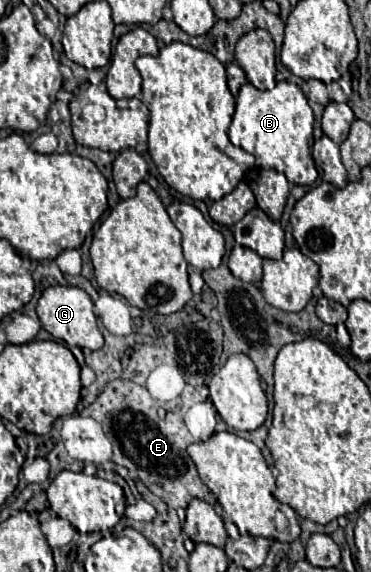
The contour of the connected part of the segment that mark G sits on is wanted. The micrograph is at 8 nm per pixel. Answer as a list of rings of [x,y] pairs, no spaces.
[[[51,286],[47,288],[37,304],[37,316],[41,320],[41,326],[53,336],[55,340],[61,340],[67,346],[79,346],[89,350],[101,350],[103,348],[103,336],[97,328],[97,316],[93,314],[93,302],[89,294],[75,286]]]

